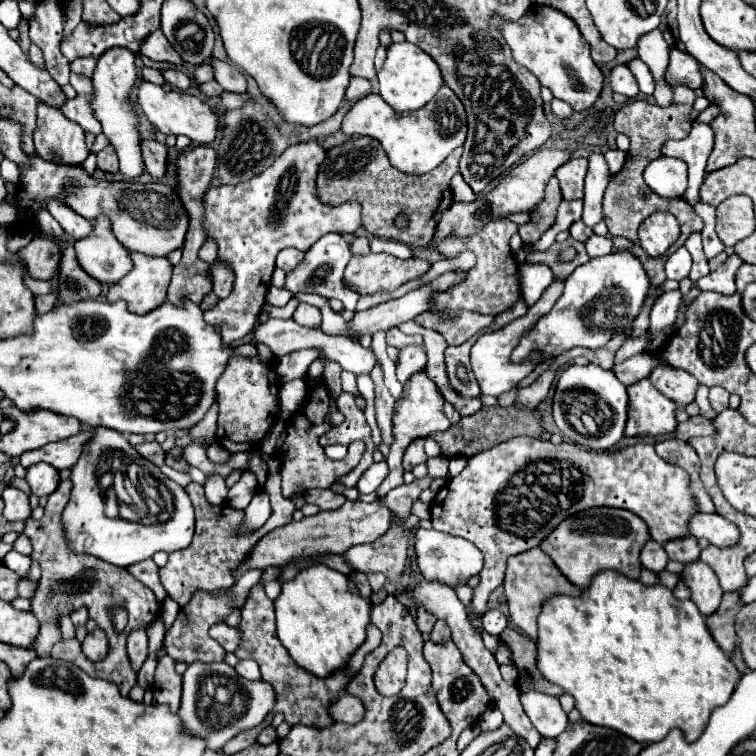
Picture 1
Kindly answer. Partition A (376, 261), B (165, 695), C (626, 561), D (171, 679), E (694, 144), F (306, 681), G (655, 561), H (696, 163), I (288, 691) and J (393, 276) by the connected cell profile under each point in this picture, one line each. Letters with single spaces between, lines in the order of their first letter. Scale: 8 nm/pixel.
A J
B D
C
E H
F I
G

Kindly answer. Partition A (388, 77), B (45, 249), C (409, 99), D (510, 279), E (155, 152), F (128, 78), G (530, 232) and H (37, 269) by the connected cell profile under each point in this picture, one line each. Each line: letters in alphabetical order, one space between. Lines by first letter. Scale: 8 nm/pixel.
A C
B H
D
E
F
G

